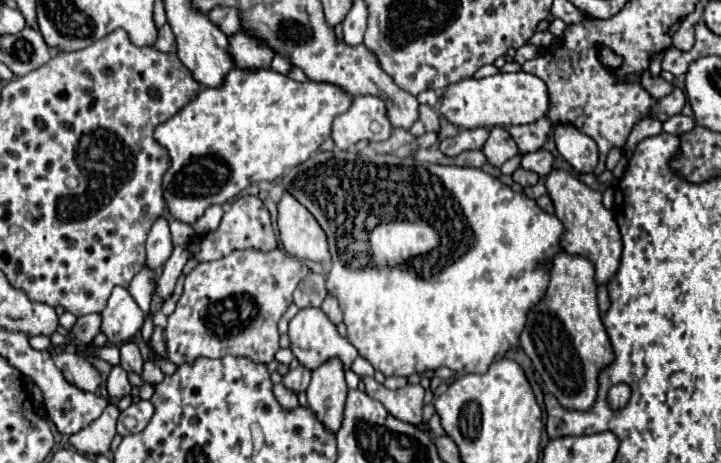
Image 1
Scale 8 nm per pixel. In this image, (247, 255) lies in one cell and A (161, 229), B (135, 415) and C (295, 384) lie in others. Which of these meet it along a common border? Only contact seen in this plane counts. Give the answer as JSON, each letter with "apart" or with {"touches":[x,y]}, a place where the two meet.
{"A":"apart","B":"apart","C":"apart"}

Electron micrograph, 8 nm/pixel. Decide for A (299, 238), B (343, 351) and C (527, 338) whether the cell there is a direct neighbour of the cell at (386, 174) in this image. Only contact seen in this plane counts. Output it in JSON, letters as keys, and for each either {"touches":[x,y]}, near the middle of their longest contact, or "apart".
{"A":{"touches":[315,220]},"B":{"touches":[353,345]},"C":{"touches":[541,299]}}

